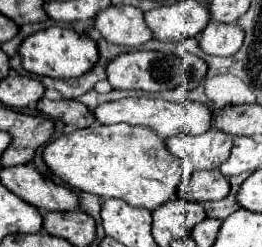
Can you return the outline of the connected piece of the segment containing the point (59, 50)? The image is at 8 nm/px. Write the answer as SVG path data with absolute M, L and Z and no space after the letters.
M46 28L32 36L28 36L20 48L18 54L22 56L22 66L36 74L36 76L50 76L50 78L78 78L86 74L100 58L98 42L92 40L86 34L78 34L68 28Z

